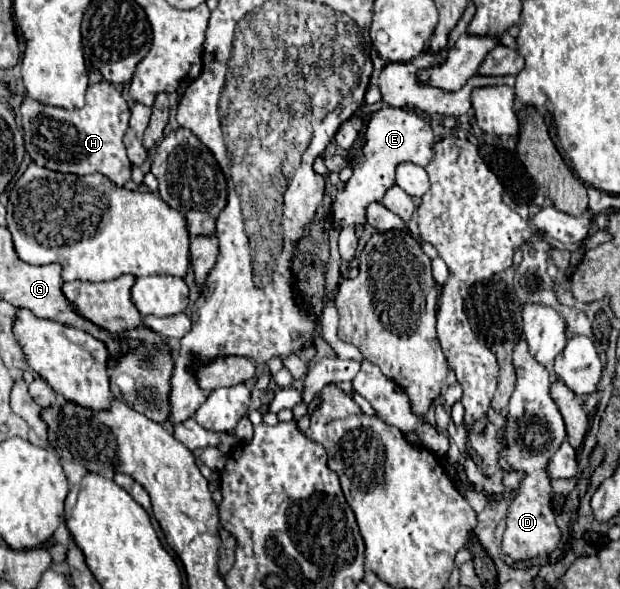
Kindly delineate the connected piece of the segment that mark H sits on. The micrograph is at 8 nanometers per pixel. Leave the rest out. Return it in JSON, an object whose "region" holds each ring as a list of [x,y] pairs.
{"region":[[[107,81],[89,85],[87,103],[81,109],[67,111],[25,97],[21,103],[25,149],[33,163],[59,173],[103,173],[115,185],[125,185],[131,177],[131,161],[125,153],[123,135],[129,127],[129,107],[123,95]]]}

